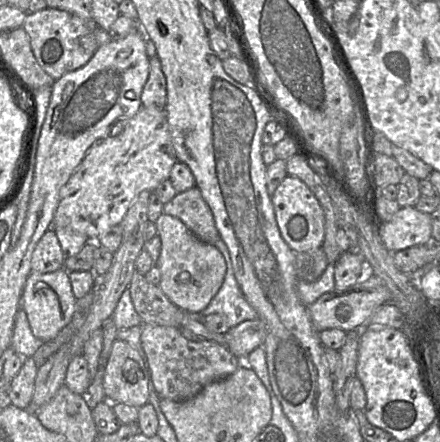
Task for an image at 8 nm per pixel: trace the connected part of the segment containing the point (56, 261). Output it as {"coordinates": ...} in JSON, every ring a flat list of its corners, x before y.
{"coordinates":[[48,230,37,243,31,259,31,272,51,273,64,268,65,256,54,230]]}

